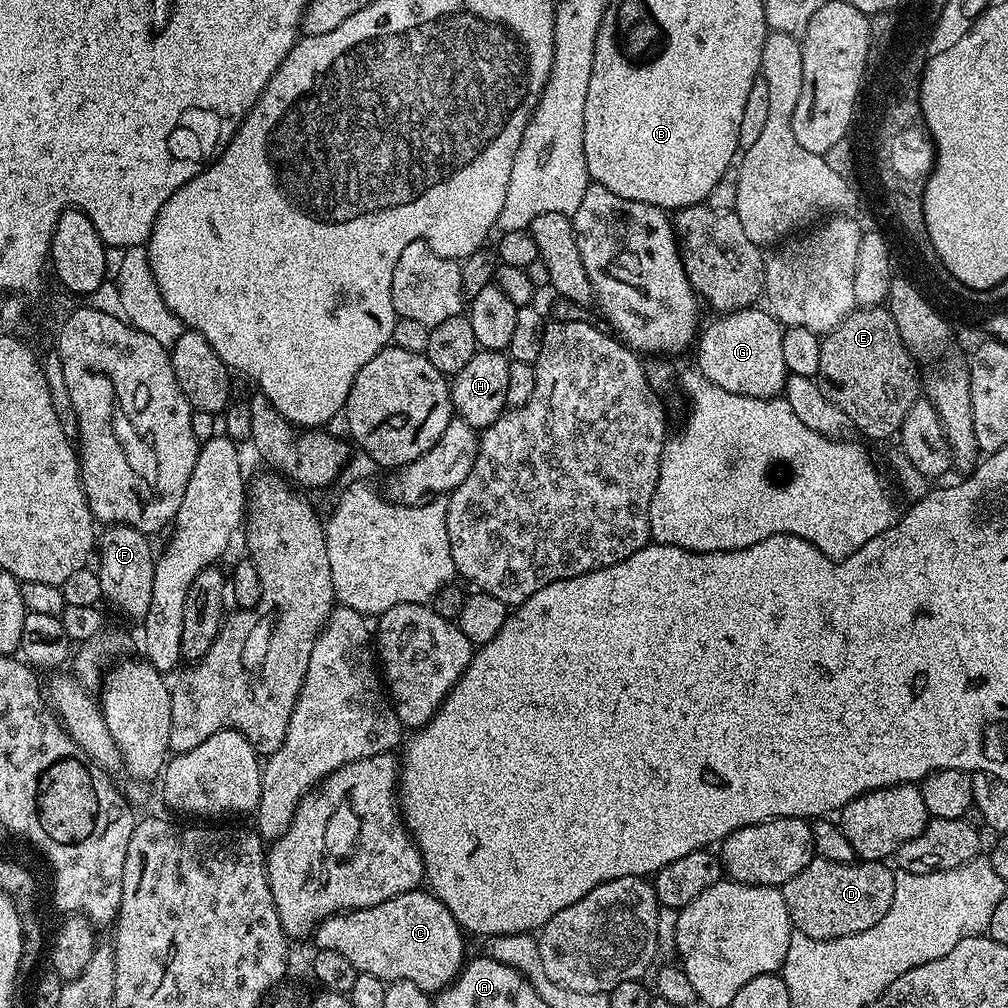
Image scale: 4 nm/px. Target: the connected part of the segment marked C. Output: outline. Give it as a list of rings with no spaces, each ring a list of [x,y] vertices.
[[[413,890],[378,906],[327,916],[314,933],[317,949],[342,954],[357,972],[374,974],[374,978],[385,982],[414,982],[429,994],[440,992],[460,975],[466,963],[464,939],[460,923],[428,890]]]

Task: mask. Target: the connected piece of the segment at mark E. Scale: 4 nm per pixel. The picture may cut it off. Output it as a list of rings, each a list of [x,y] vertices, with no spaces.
[[[857,307],[820,341],[820,392],[848,416],[855,431],[857,428],[865,432],[872,440],[895,437],[906,418],[906,410],[914,406],[922,392],[918,372],[916,376],[917,361],[902,342],[902,336],[896,335],[894,322],[887,307]]]

